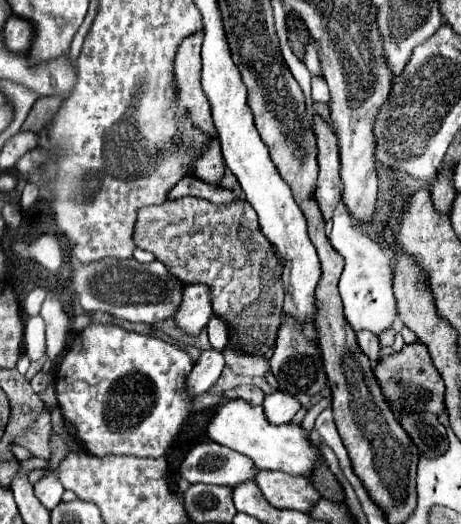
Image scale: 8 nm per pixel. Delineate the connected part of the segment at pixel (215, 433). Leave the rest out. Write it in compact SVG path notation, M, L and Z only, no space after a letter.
M231 400L227 404L221 404L207 426L207 436L213 442L219 442L227 448L233 448L253 460L253 464L259 470L281 470L291 476L305 476L311 478L315 470L319 470L319 462L323 460L323 454L319 448L311 442L307 432L301 424L283 424L275 426L267 422L267 416L263 414L263 406L251 406L245 400Z

